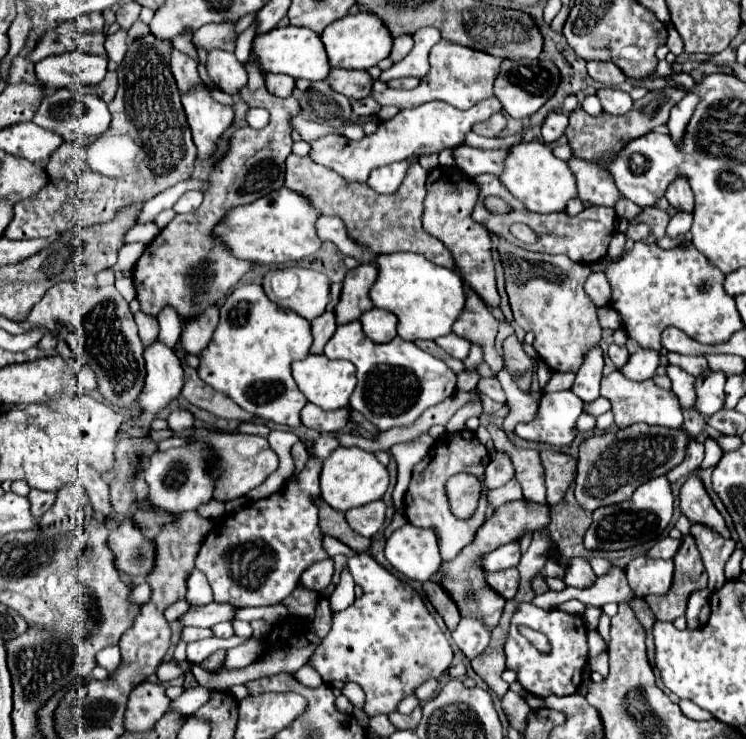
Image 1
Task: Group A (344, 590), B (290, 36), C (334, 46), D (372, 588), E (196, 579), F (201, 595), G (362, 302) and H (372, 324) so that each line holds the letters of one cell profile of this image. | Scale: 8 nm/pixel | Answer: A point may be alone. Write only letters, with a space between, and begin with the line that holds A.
A
B
C
D
E F
G
H

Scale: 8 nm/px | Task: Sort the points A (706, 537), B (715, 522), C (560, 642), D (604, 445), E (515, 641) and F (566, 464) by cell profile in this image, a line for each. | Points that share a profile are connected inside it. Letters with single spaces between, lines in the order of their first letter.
A
B
C E
D
F

